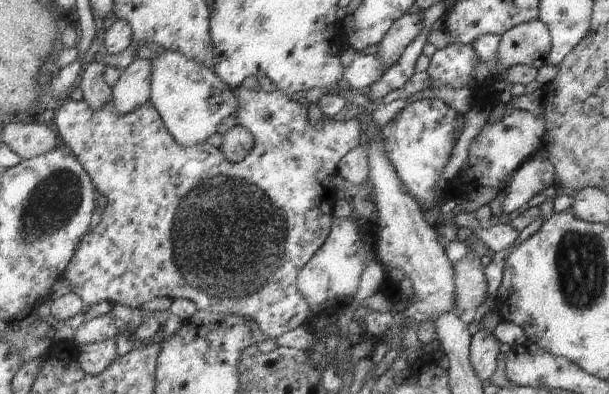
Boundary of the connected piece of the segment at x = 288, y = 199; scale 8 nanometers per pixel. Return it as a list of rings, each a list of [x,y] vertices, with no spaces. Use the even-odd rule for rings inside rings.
[[[243,86],[234,90],[238,98],[237,117],[238,124],[247,127],[249,132],[254,134],[255,146],[251,154],[240,163],[232,163],[220,147],[203,143],[199,146],[181,146],[176,138],[167,130],[164,118],[160,111],[153,106],[151,100],[142,104],[138,109],[127,114],[119,114],[114,105],[113,98],[107,101],[100,109],[93,109],[88,100],[83,98],[79,101],[67,101],[56,112],[51,113],[58,128],[58,134],[62,140],[82,162],[85,170],[88,170],[98,194],[106,197],[106,207],[102,218],[97,226],[90,228],[87,234],[81,239],[80,248],[77,254],[69,263],[68,269],[63,278],[72,282],[73,293],[77,293],[84,300],[87,306],[95,306],[101,302],[109,304],[121,304],[131,309],[139,308],[155,298],[170,296],[175,299],[192,300],[201,311],[210,313],[233,313],[252,319],[258,330],[259,337],[279,338],[281,334],[289,332],[293,328],[299,328],[309,318],[317,314],[317,310],[309,304],[308,300],[300,293],[298,278],[305,265],[316,256],[317,252],[332,232],[333,206],[338,199],[339,190],[333,183],[328,183],[330,178],[338,175],[338,166],[341,159],[345,158],[353,149],[363,143],[365,128],[360,117],[352,112],[342,121],[333,121],[331,118],[320,118],[313,123],[307,116],[307,104],[300,104],[291,101],[282,91],[263,92],[258,90],[247,90]]]

